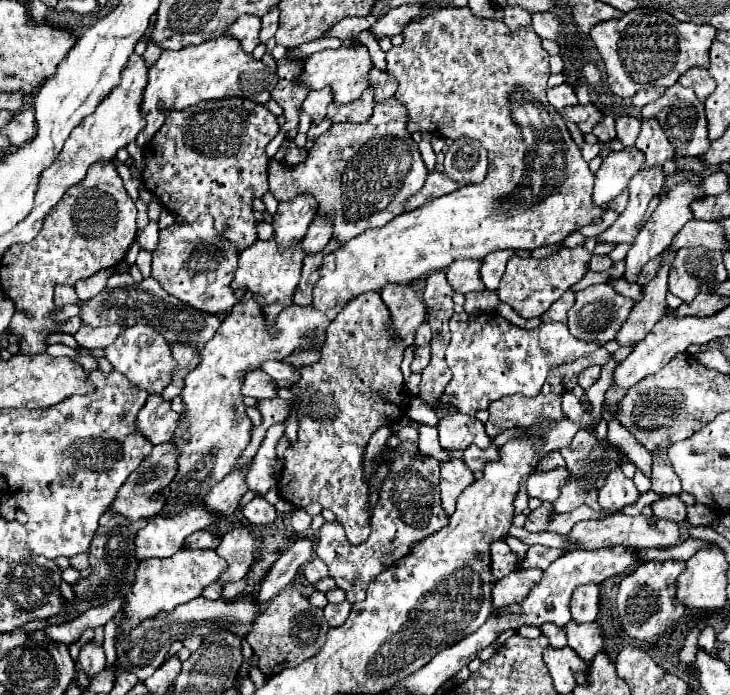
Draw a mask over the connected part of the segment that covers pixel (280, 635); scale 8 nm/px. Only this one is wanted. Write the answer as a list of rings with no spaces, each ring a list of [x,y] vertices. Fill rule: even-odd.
[[[288,588],[272,598],[262,614],[256,616],[252,632],[248,634],[248,642],[260,656],[260,672],[264,672],[266,676],[274,676],[284,668],[298,666],[302,660],[314,656],[320,650],[330,626],[324,620],[324,614],[308,614],[310,608],[312,606],[306,596],[302,596],[294,588]]]

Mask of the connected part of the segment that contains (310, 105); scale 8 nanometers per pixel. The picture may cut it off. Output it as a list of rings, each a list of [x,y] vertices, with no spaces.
[[[328,88],[318,90],[318,92],[310,90],[302,104],[302,110],[312,118],[312,124],[320,124],[326,116],[326,108],[330,102],[332,102],[332,92]]]

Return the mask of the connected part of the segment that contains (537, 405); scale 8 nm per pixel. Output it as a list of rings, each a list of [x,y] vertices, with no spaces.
[[[538,394],[534,398],[524,396],[504,396],[496,400],[488,412],[490,418],[486,422],[486,434],[490,438],[502,434],[510,428],[522,428],[528,430],[530,426],[540,424],[540,420],[560,420],[564,416],[560,408],[562,398],[554,394]]]

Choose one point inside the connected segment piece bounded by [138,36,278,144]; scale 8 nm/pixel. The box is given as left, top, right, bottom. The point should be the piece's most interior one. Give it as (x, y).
(219, 68)

